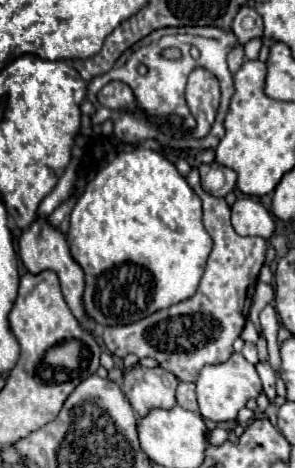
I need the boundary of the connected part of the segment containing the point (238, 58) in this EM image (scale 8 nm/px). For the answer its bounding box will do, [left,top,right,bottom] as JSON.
[228,44,246,74]

